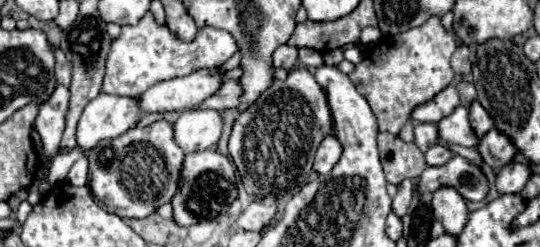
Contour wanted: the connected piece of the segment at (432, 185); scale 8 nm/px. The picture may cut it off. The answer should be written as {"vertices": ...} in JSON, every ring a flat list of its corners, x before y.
{"vertices":[[451,157,445,165,427,167,415,183,417,193,433,193,441,187,453,187,467,201,483,201,489,191,487,179,463,157]]}

